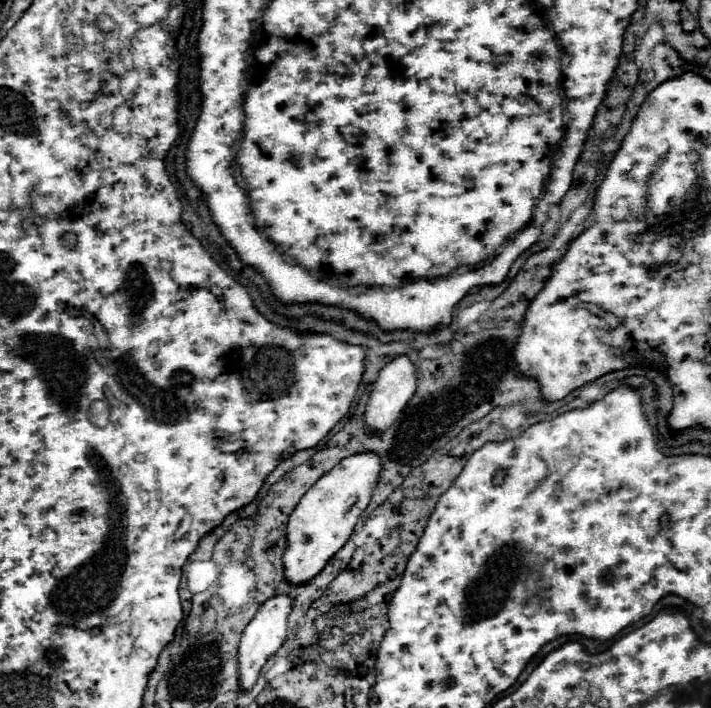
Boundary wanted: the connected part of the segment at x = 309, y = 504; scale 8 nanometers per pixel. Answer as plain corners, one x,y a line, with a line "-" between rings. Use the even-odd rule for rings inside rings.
358,453
342,459
332,471
322,475
312,489
304,493
286,527
282,565
284,577
290,585
310,583
326,567
328,559
348,541
358,517
372,499
380,469
382,467
376,453

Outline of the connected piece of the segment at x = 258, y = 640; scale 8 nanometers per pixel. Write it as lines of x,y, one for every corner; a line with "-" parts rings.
286,595
270,597
266,603
260,605
254,619
246,625
242,639
240,639
240,647
238,647
238,687
240,691
250,691
254,687
264,663
282,647
286,639
286,621
288,621
290,609
292,609
290,597

